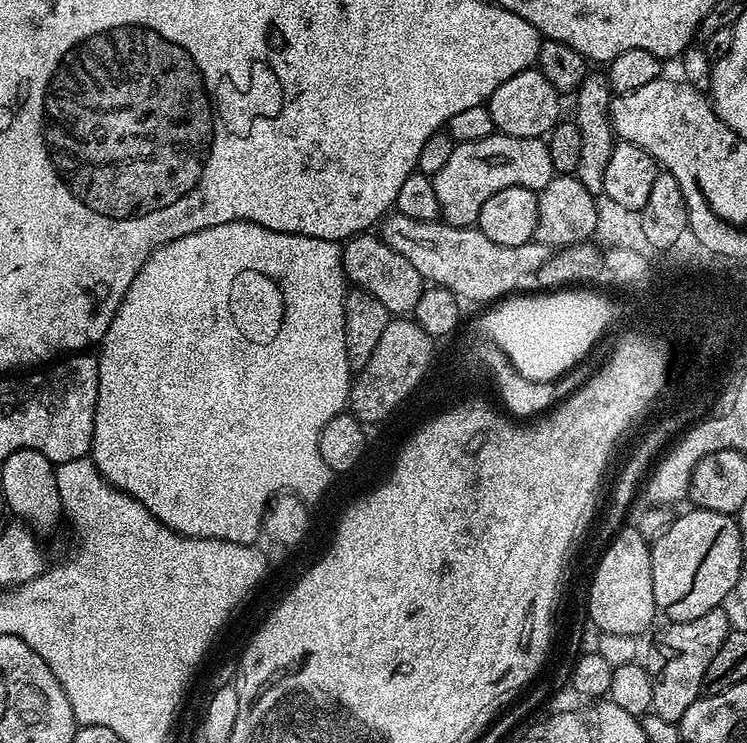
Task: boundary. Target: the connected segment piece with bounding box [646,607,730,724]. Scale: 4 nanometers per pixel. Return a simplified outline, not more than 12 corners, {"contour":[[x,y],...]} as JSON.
{"contour":[[723,607],[669,623],[646,667],[652,712],[679,724],[730,631]]}

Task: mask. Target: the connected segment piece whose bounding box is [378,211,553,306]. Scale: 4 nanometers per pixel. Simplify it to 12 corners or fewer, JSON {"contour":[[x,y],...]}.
{"contour":[[393,211],[378,235],[429,285],[478,306],[515,293],[553,249]]}

